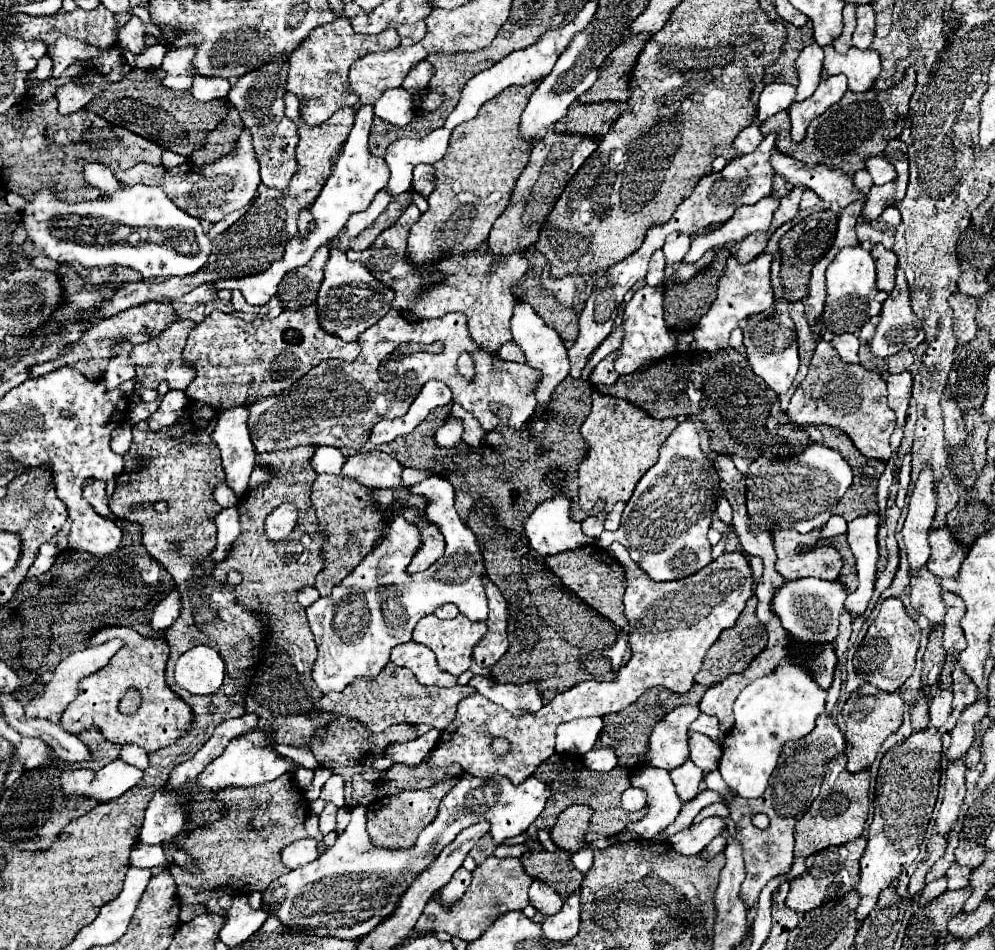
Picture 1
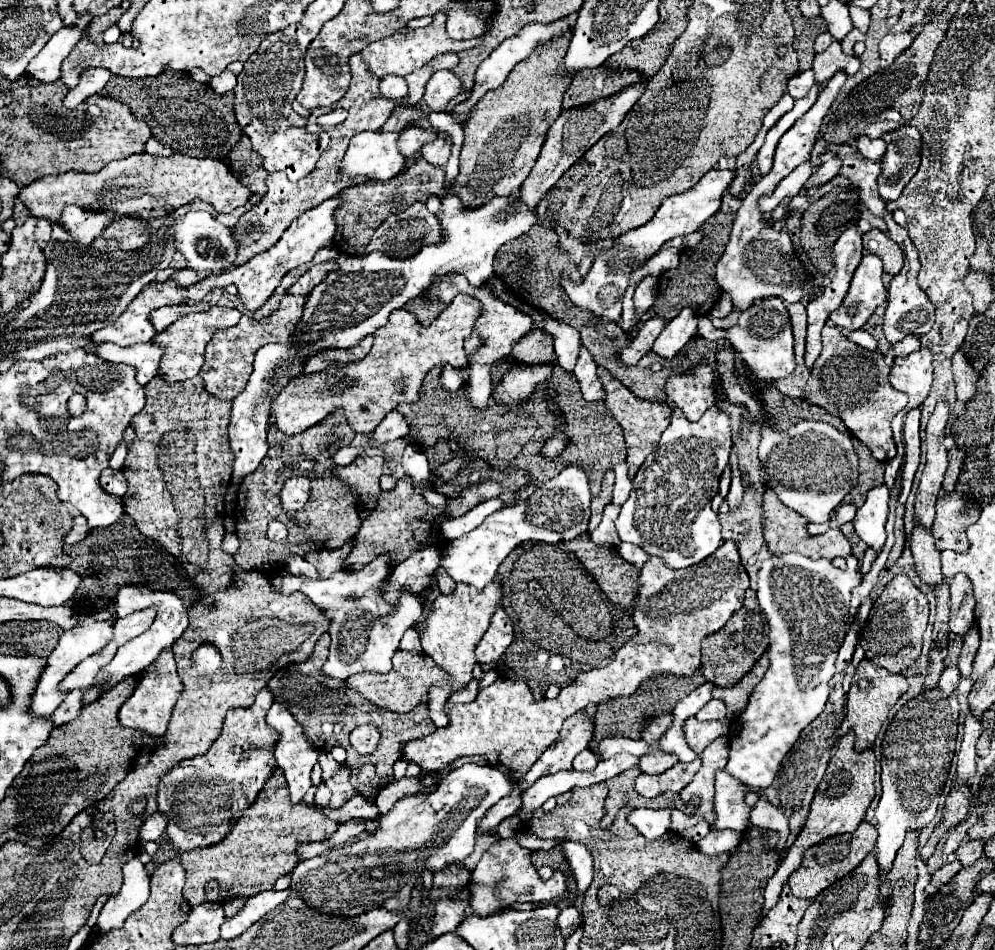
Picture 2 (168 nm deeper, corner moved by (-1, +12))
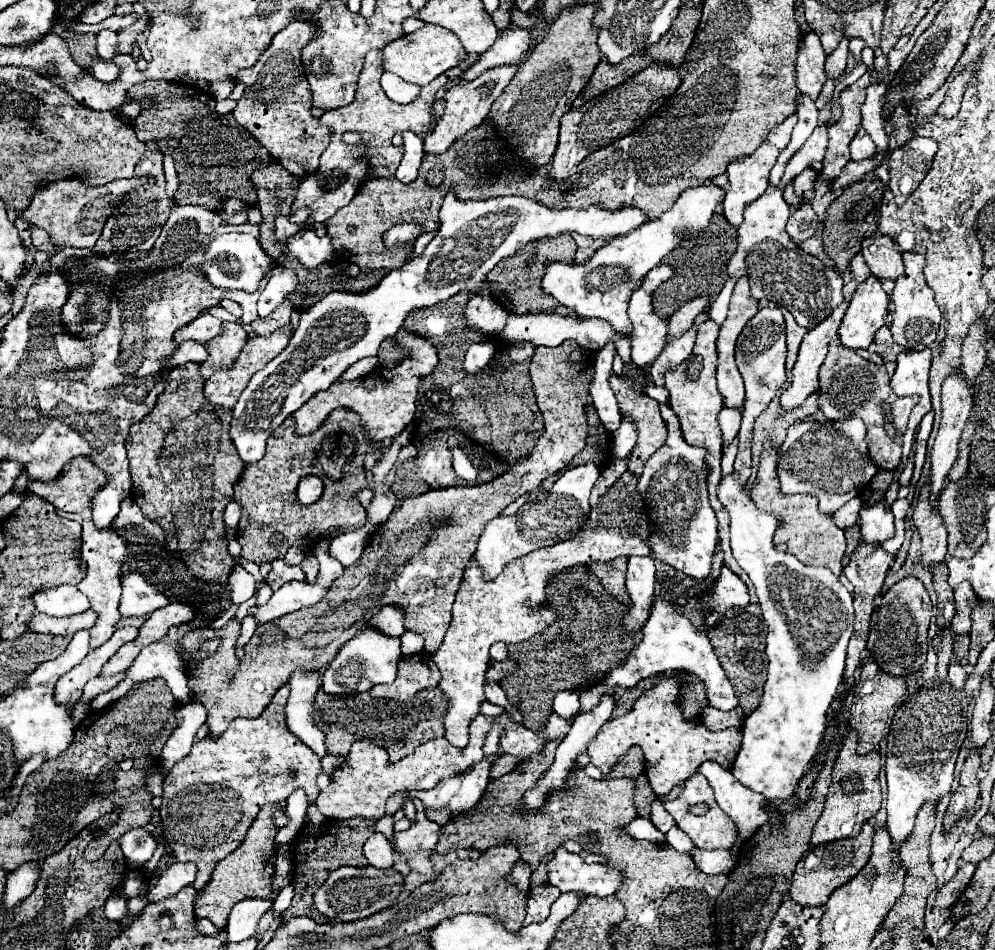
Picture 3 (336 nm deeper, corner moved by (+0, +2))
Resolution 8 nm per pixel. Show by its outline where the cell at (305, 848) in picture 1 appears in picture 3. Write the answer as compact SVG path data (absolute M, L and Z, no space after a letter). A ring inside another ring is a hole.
M414 799L413 803L417 810L416 825L412 825L408 831L396 833L392 847L398 853L404 853L408 857L408 863L414 871L424 873L424 875L432 875L430 855L434 853L434 847L438 843L440 827L436 823L428 821L425 808L420 800Z

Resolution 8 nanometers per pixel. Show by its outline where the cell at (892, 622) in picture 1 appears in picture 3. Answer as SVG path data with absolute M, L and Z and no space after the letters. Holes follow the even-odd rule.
M904 577L880 597L876 609L872 611L870 637L866 649L882 671L894 677L906 677L910 673L920 671L928 651L926 639L930 617L932 617L932 601L924 583L918 577Z

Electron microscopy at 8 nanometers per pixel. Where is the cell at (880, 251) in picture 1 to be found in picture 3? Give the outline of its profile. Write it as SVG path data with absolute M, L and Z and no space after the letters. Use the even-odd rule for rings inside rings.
M872 235L862 243L862 255L878 279L898 279L904 273L902 253L896 249L896 243L890 235Z

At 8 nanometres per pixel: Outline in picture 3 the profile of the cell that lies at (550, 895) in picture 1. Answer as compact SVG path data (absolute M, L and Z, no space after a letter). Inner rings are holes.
M540 885L536 889L530 889L528 895L528 915L524 919L523 926L532 925L532 923L540 923L548 917L552 903L560 897L560 889L554 885Z

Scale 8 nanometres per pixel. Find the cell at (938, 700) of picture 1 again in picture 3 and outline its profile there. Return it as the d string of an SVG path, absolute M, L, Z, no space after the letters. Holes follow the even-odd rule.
M954 661L954 663L950 665L950 671L948 671L948 675L950 675L950 683L952 683L956 689L964 687L964 681L966 681L966 677L968 677L966 669L962 669L962 665L960 665L958 661Z

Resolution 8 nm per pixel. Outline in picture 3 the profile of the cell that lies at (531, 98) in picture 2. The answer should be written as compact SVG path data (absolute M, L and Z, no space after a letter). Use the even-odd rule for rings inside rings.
M598 3L564 7L556 21L552 21L546 37L538 41L528 59L520 63L514 79L492 105L490 123L498 127L498 133L506 137L508 143L520 149L522 159L532 167L548 163L554 155L560 119L600 63L600 49L596 47L598 29L592 25L596 11Z

